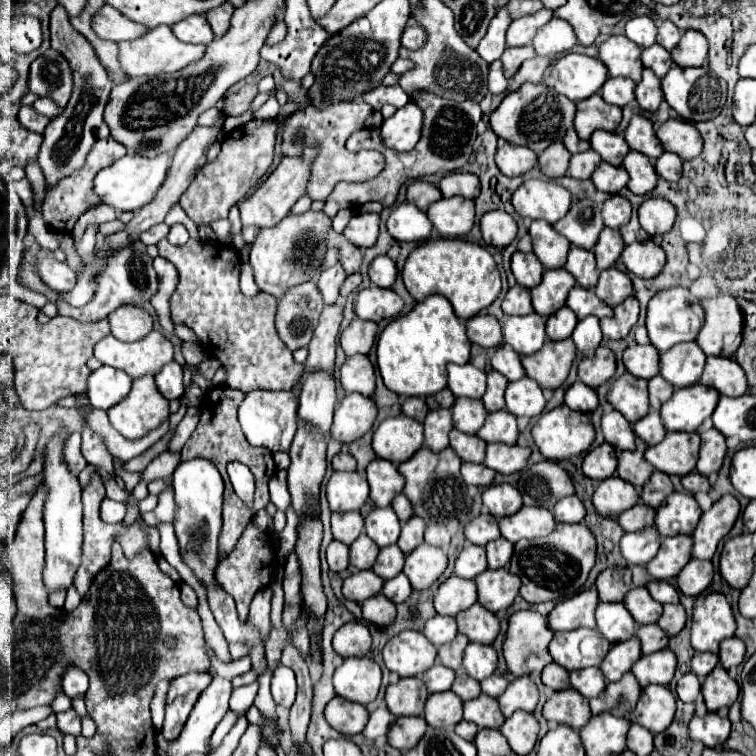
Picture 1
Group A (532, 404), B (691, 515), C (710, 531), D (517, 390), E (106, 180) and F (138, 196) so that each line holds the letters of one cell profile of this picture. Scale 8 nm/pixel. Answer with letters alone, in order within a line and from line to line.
A D
B
C
E F

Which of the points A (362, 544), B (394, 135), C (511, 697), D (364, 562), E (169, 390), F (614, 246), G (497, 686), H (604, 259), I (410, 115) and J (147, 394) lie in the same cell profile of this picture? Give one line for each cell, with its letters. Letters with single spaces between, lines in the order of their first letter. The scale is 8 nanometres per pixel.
A D
B I
C
E
F H
G
J

